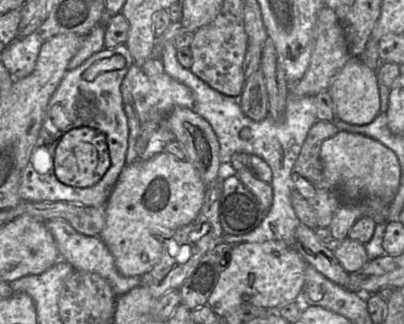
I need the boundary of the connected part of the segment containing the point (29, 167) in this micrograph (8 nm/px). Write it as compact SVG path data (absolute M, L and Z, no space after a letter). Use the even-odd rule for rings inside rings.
M126 44L113 49L104 48L86 59L80 66L67 70L50 98L46 116L30 158L22 170L19 196L22 201L72 202L85 206L105 206L119 175L126 165L129 125L123 107L121 83L135 61ZM90 127L106 135L111 165L106 174L93 186L77 188L63 184L54 171L54 155L61 137L72 129Z

